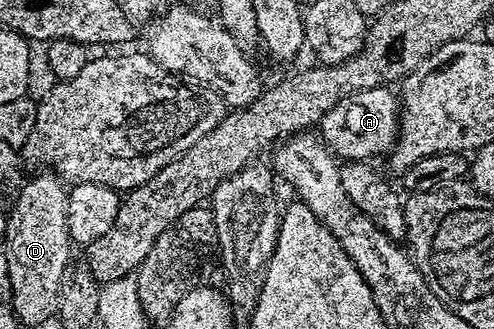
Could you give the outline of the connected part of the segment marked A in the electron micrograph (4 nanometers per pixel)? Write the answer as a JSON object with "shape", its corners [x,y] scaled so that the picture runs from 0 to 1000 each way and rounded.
{"shape":[[[779,261],[717,274],[658,340],[642,374],[642,395],[648,395],[644,404],[654,441],[680,483],[715,492],[759,486],[765,468],[781,471],[789,459],[808,401],[808,310],[791,280]]]}

